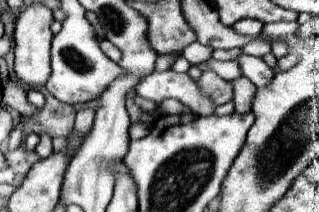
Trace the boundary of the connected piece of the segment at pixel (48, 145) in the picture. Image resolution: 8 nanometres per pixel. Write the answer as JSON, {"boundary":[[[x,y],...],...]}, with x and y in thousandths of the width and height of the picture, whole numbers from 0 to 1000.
{"boundary":[[[125,627],[125,675],[119,675],[119,693],[113,693],[113,722],[119,722],[119,741],[150,741],[150,731],[163,731],[163,646],[157,637],[144,637],[144,627]]]}

